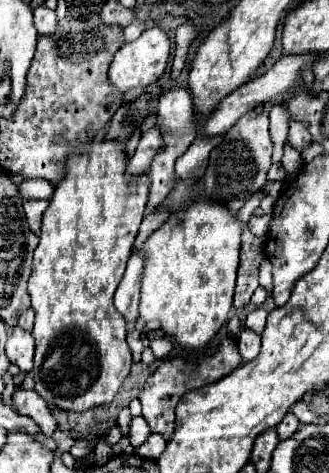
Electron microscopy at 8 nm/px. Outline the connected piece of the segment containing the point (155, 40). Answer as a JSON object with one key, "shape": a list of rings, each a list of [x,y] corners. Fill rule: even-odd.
{"shape":[[[158,27],[146,29],[136,41],[124,43],[118,49],[118,53],[114,55],[114,59],[110,63],[108,79],[122,93],[126,93],[130,89],[136,89],[136,87],[150,85],[156,79],[160,79],[160,75],[166,71],[166,67],[168,67],[168,55],[170,55],[170,41],[166,37],[166,33],[162,29],[158,29]]]}

